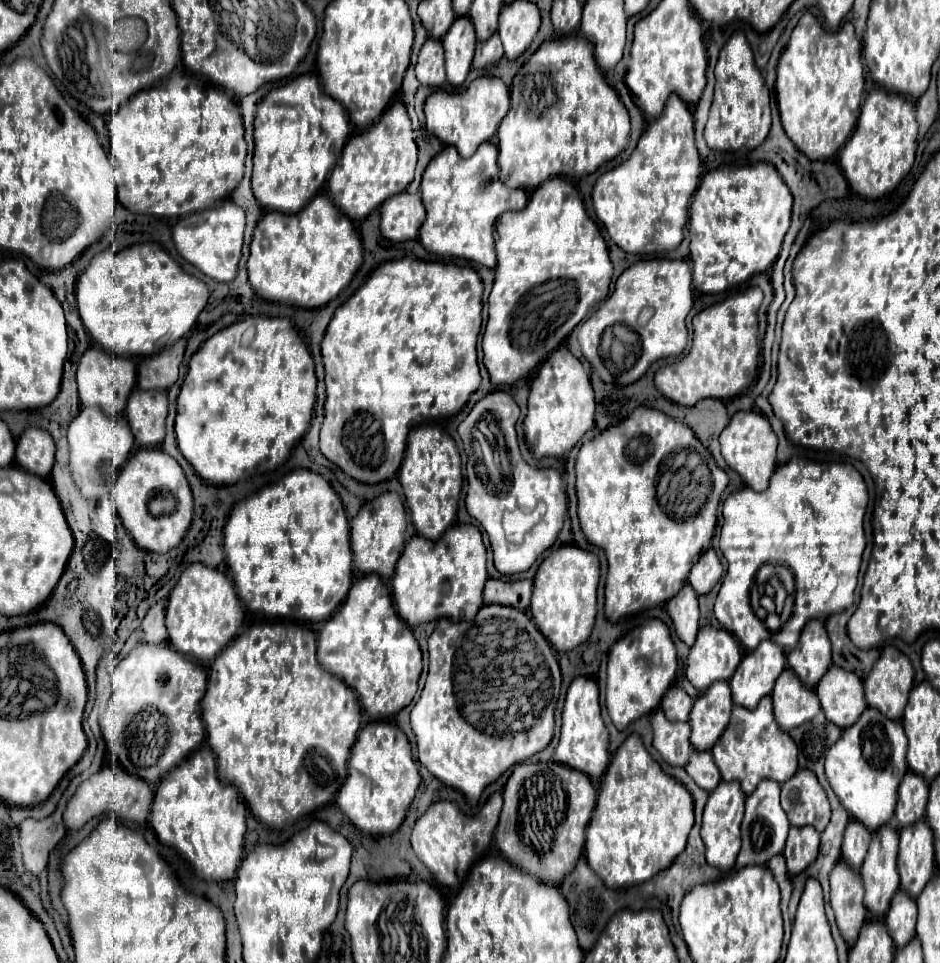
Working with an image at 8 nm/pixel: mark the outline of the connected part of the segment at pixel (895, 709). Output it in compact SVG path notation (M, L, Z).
M885 647L869 671L869 677L863 681L869 707L879 709L889 719L901 719L913 687L913 677L915 673L909 657L897 647Z

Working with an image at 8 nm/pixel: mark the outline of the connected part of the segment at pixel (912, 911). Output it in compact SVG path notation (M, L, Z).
M899 889L891 901L891 907L885 915L885 923L889 935L893 937L895 945L901 947L915 937L915 923L917 923L917 903L909 897L903 889Z

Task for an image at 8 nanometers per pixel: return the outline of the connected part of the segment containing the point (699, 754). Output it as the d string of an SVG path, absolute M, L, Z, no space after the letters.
M693 749L691 755L689 755L689 761L685 765L685 771L705 791L713 791L721 781L721 773L719 773L719 769L717 769L717 765L713 761L711 751Z

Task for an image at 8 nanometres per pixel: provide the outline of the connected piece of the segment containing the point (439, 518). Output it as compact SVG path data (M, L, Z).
M417 425L411 429L405 459L399 469L399 481L417 533L431 541L441 537L441 533L455 521L463 475L459 449L439 425Z

